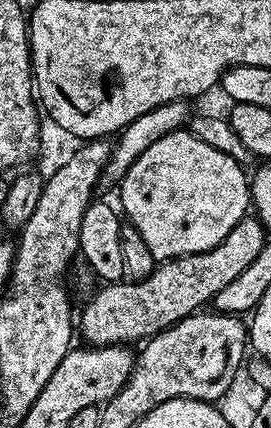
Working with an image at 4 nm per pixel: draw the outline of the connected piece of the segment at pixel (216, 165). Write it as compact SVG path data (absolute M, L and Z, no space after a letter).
M190 130L171 132L165 135L165 139L157 139L153 147L146 149L124 175L118 186L119 201L124 209L122 212L131 226L141 231L141 239L145 239L149 251L153 251L156 262L209 251L221 243L248 212L249 177L243 169L240 162L234 161L223 151L214 150L193 136Z

